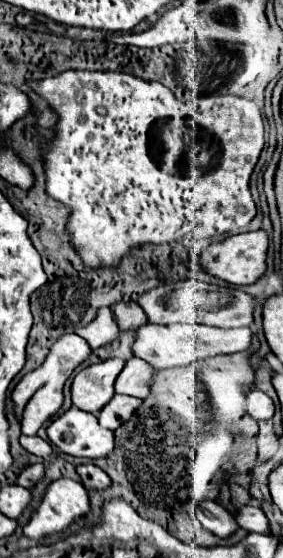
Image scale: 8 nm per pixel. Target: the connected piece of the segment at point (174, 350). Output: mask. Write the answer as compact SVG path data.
M144 325L138 329L136 343L134 343L134 355L148 361L156 369L168 369L168 367L180 367L190 365L200 359L224 355L224 353L238 353L246 351L252 343L252 329L240 327L240 329L220 329L220 327L208 327L208 325Z

